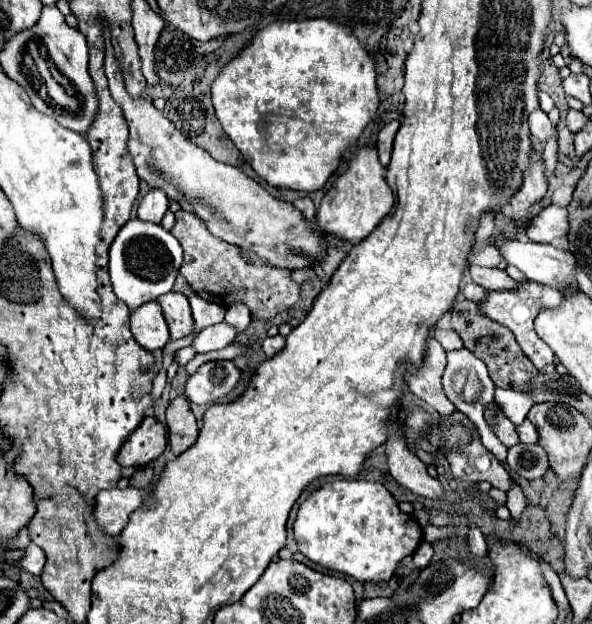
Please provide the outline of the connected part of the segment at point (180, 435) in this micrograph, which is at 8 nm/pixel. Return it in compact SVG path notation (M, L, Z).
M180 395L170 401L166 409L166 423L168 423L168 441L174 455L184 453L192 447L198 439L198 423L190 411L190 401Z

